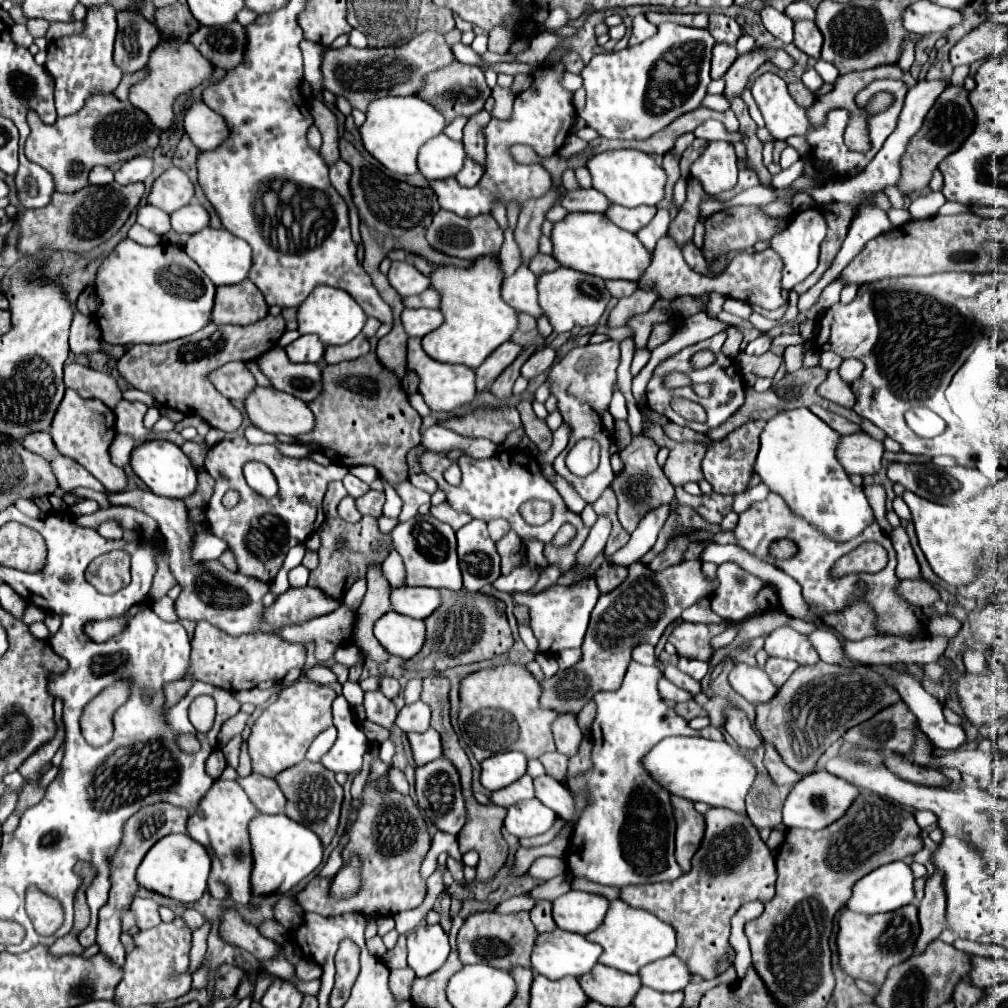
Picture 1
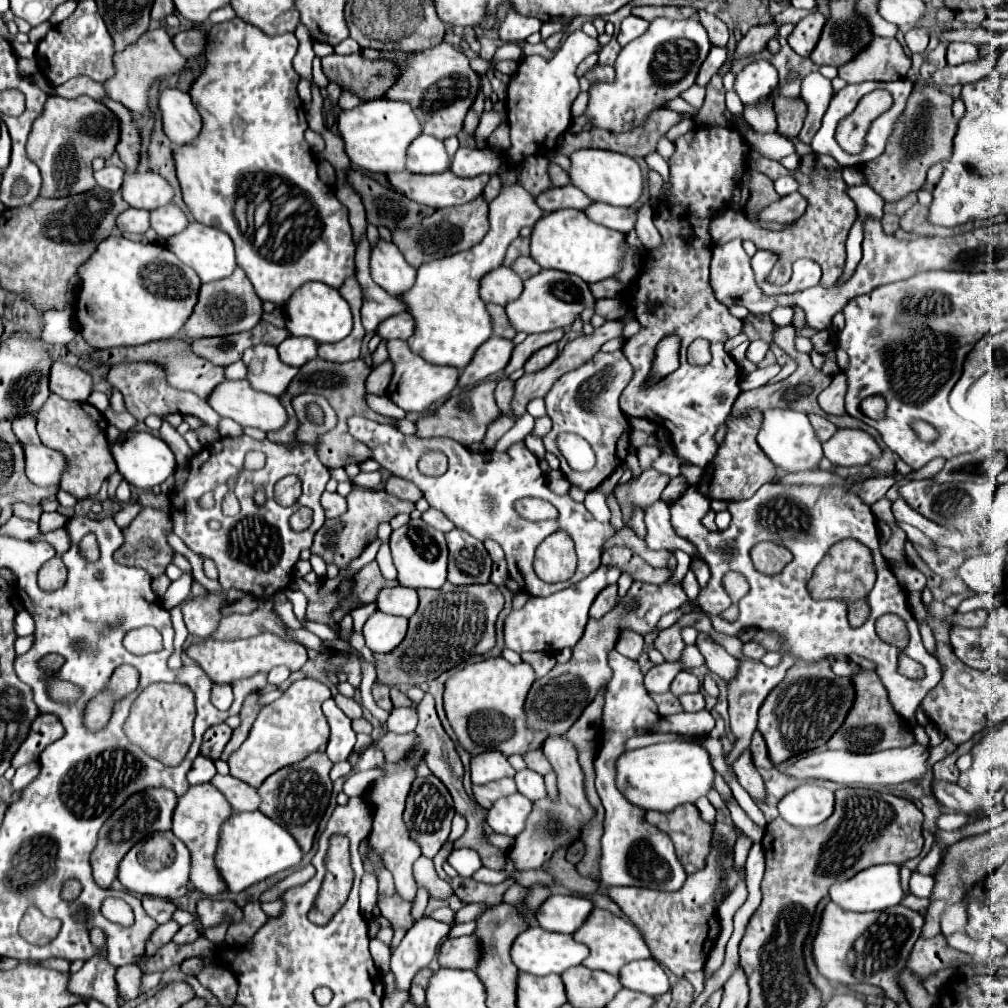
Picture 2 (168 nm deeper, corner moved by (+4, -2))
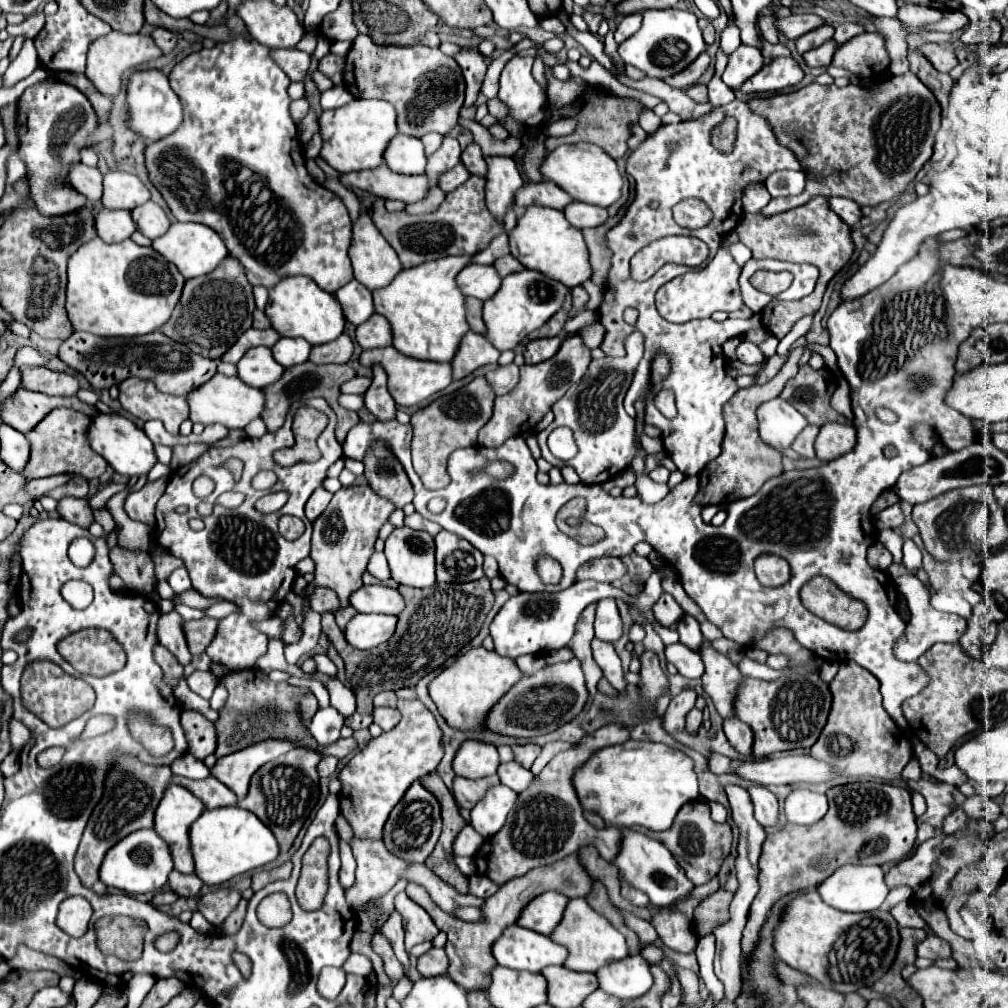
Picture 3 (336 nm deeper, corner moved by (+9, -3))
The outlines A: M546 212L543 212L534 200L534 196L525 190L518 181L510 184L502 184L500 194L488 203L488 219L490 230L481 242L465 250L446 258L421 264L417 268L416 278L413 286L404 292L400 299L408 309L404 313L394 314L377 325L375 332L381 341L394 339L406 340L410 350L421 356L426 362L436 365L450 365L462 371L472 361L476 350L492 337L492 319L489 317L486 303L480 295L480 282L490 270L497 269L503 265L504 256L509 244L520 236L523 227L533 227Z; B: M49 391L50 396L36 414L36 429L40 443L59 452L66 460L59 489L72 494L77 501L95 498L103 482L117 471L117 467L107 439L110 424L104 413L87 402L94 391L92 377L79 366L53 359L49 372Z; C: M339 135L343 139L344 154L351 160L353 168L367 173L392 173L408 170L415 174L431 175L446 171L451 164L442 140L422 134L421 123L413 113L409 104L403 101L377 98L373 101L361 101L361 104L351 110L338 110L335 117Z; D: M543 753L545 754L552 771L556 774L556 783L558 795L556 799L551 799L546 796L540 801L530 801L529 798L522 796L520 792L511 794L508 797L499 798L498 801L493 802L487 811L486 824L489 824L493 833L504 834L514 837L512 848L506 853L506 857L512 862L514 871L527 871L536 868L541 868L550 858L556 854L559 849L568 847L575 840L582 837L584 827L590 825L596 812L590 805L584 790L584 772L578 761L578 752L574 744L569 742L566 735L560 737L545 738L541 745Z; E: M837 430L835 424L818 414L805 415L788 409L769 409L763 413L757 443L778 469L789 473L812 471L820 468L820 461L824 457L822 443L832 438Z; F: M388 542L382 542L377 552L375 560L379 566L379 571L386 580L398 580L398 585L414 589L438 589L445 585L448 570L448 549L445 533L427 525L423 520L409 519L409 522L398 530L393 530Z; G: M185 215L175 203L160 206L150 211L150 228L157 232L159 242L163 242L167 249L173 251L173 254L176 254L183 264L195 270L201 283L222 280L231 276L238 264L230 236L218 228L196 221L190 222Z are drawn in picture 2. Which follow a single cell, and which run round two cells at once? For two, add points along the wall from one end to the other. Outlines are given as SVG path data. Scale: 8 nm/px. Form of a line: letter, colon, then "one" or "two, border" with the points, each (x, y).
A: two, border (406, 311), (411, 315), (415, 323), (415, 329), (406, 340)
B: two, border (50, 393), (56, 393), (72, 401), (86, 402)
C: two, border (421, 134), (405, 150), (406, 168)
D: two, border (532, 801), (532, 807), (524, 820), (522, 830), (513, 836)
E: two, border (808, 415), (815, 436), (821, 443)
F: two, border (388, 542), (391, 558), (397, 570), (396, 579)
G: two, border (189, 221), (180, 231), (170, 235), (163, 242)

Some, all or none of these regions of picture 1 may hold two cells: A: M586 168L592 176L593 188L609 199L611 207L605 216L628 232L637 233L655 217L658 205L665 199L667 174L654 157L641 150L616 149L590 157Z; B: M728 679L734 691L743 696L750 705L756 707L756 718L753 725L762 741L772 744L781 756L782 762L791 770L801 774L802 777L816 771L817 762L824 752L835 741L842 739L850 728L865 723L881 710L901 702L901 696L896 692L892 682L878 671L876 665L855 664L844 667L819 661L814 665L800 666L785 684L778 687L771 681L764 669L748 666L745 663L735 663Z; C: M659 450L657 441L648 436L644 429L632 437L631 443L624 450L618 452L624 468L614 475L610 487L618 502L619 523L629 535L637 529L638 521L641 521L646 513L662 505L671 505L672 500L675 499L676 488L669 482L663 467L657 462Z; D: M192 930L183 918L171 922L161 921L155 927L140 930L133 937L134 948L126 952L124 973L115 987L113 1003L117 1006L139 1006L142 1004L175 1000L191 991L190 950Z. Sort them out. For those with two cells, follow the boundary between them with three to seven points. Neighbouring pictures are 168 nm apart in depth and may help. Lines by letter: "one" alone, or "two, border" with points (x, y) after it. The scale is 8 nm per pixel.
A: two, border (611, 205), (619, 204), (633, 207), (645, 204), (657, 207)
B: two, border (779, 687), (776, 694), (768, 702), (760, 703), (756, 707)
C: one
D: one

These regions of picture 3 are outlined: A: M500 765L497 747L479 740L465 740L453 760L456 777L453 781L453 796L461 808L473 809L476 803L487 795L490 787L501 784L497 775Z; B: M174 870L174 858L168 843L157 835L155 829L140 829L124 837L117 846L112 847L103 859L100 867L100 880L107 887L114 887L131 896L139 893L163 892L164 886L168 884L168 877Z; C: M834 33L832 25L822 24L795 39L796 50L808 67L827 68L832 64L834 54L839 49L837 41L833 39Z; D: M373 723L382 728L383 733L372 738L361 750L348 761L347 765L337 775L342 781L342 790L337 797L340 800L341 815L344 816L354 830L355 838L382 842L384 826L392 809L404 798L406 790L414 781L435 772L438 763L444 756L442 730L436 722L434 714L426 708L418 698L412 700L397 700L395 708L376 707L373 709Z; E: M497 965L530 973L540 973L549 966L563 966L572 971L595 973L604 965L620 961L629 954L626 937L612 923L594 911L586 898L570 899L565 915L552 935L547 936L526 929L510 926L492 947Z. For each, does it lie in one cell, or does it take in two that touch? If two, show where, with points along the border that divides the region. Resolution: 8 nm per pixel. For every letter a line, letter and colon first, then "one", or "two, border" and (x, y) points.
A: two, border (496, 774), (474, 779), (456, 776)
B: one
C: two, border (832, 38), (827, 38), (817, 46), (804, 52), (801, 56)
D: two, border (395, 708), (401, 715), (401, 718), (391, 729), (383, 732)
E: two, border (548, 936), (559, 942), (567, 950), (568, 953), (563, 961), (563, 966)

